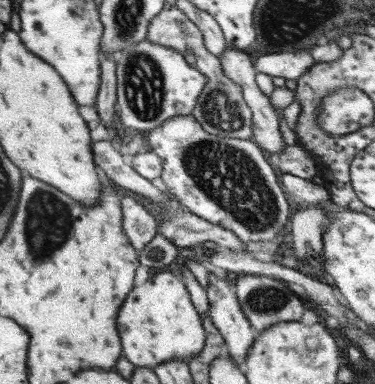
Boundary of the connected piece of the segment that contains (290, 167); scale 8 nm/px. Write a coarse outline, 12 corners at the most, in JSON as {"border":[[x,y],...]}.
{"border":[[299,144],[286,145],[277,168],[310,179],[317,161]]}

